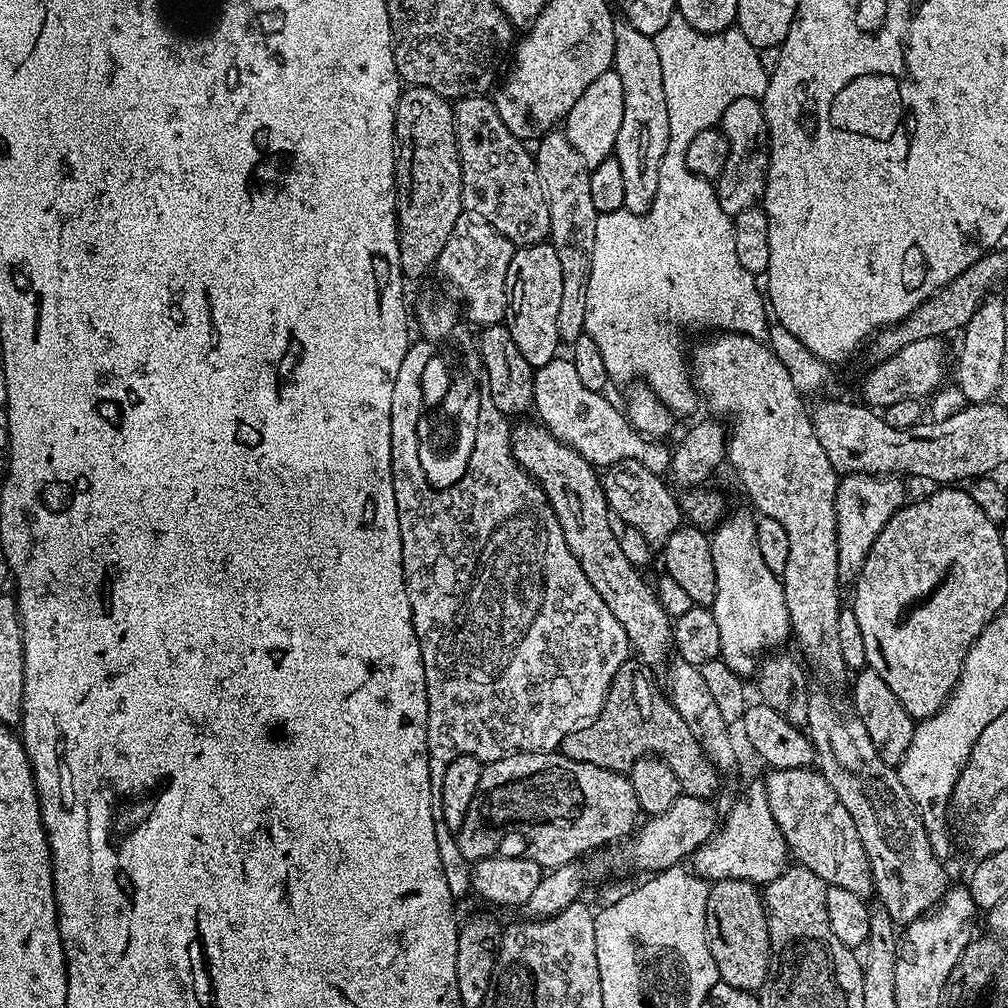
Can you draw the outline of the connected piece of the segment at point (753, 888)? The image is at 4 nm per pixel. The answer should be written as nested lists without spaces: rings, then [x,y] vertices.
[[[717,880],[709,887],[706,898],[706,938],[714,966],[720,975],[719,983],[729,984],[743,992],[759,993],[770,979],[772,947],[768,929],[768,912],[764,909],[761,889],[748,880]]]

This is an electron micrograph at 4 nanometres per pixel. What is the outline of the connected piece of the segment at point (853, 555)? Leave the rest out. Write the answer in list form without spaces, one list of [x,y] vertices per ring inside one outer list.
[[[848,474],[836,486],[836,541],[838,542],[838,578],[848,586],[859,576],[874,538],[886,522],[905,503],[905,481],[896,474]]]

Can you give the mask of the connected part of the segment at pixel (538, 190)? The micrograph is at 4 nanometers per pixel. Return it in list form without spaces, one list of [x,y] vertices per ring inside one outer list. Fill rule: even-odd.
[[[487,95],[459,97],[452,113],[462,170],[463,211],[494,226],[514,246],[545,243],[549,239],[550,206],[546,206],[533,153],[524,149],[525,141],[506,128]]]

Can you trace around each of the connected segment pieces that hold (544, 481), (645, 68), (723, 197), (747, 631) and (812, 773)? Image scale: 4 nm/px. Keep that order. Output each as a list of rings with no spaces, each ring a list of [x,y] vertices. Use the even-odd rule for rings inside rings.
[[[517,421],[512,427],[511,450],[515,460],[532,479],[536,480],[546,494],[548,504],[554,510],[559,525],[562,526],[563,538],[566,540],[567,546],[570,547],[570,552],[578,558],[583,573],[586,574],[586,578],[589,579],[594,590],[598,591],[606,606],[609,607],[610,614],[618,619],[626,631],[631,651],[649,666],[657,666],[656,664],[660,663],[663,665],[665,663],[664,655],[673,651],[672,618],[666,614],[658,602],[655,589],[650,582],[648,584],[644,580],[644,574],[634,567],[632,562],[627,561],[620,538],[613,535],[609,520],[611,509],[606,502],[603,481],[597,469],[586,462],[572,447],[558,442],[539,421],[526,421]]]
[[[623,18],[614,20],[614,71],[622,78],[624,109],[622,126],[618,129],[618,142],[614,159],[622,166],[622,179],[626,198],[623,211],[642,214],[650,210],[654,194],[658,194],[658,165],[663,162],[668,141],[666,118],[666,90],[662,86],[662,62],[653,37],[634,30]]]
[[[743,96],[734,102],[730,102],[730,106],[726,106],[726,110],[720,116],[718,127],[728,143],[728,157],[722,174],[714,181],[714,187],[718,198],[718,206],[722,206],[722,210],[726,210],[726,214],[734,218],[738,214],[742,214],[742,210],[757,207],[764,198],[764,187],[768,177],[768,153],[765,145],[760,145],[760,136],[761,140],[767,137],[768,127],[764,121],[764,110],[761,101],[757,98]]]
[[[744,512],[725,515],[724,519],[716,525],[710,536],[712,553],[714,554],[714,578],[718,578],[718,590],[714,594],[714,602],[710,605],[714,618],[718,621],[722,646],[720,659],[730,670],[739,676],[752,678],[757,675],[762,661],[769,654],[775,653],[790,640],[792,623],[786,610],[786,598],[781,577],[766,566],[762,554],[758,551],[758,538],[756,537],[756,520],[748,517]]]
[[[772,768],[769,776],[762,780],[766,790],[766,798],[770,802],[770,814],[774,814],[774,822],[778,822],[778,830],[782,830],[784,841],[788,844],[789,853],[801,868],[814,870],[818,878],[825,880],[833,888],[850,890],[863,898],[873,895],[872,867],[868,861],[866,850],[862,846],[862,838],[858,838],[858,830],[854,826],[854,818],[850,818],[850,810],[842,806],[838,794],[826,782],[826,778],[818,770],[806,768]]]

